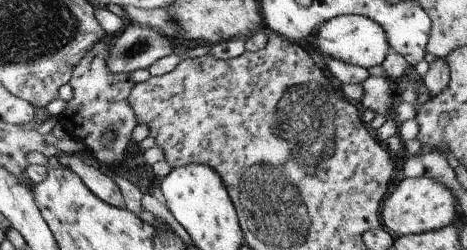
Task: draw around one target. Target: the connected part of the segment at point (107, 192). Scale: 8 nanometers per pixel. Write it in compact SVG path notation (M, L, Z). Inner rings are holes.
M68 154L62 158L60 165L69 167L82 179L82 182L98 197L110 206L124 209L125 198L121 193L120 187L114 182L113 177L104 174L99 168L94 168L86 164L79 156Z

